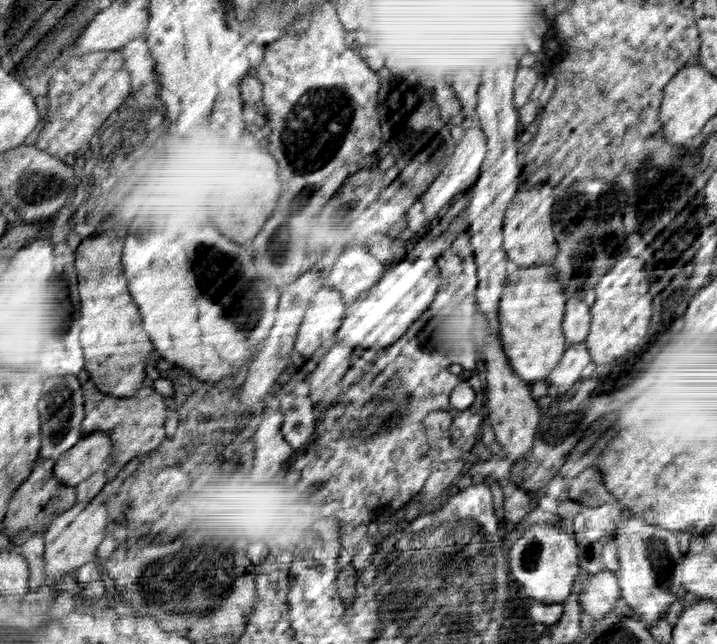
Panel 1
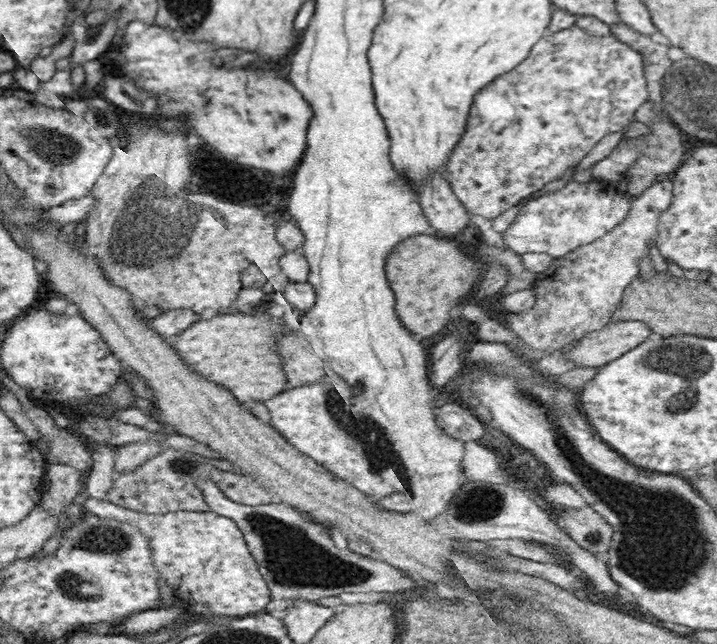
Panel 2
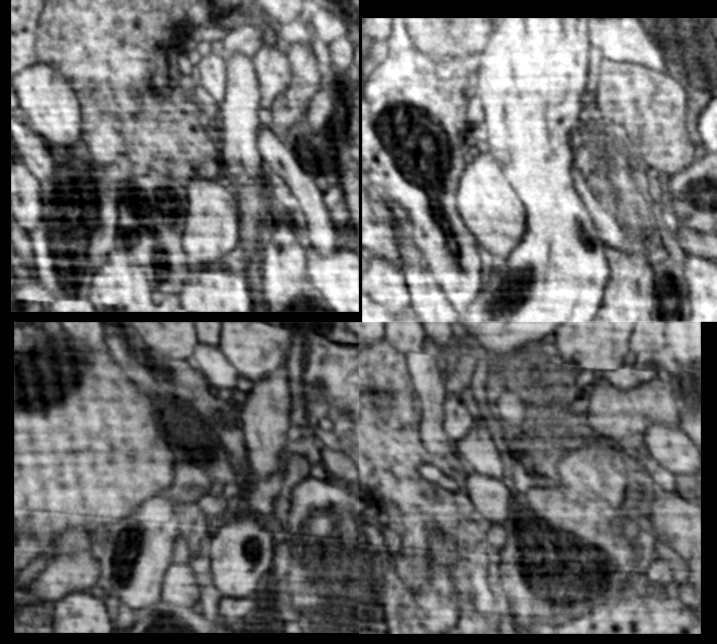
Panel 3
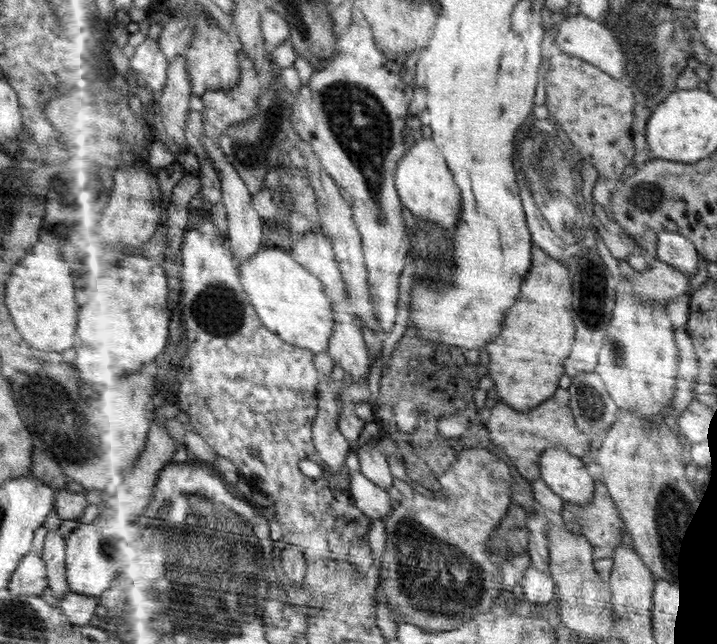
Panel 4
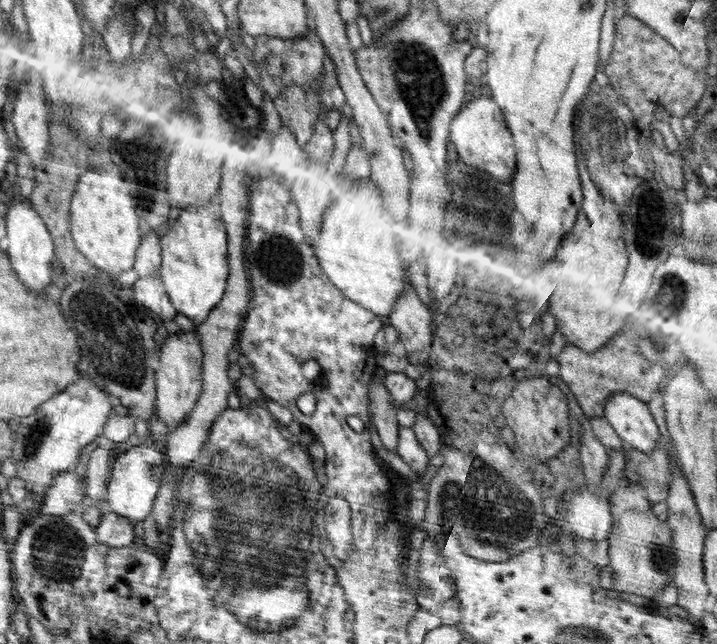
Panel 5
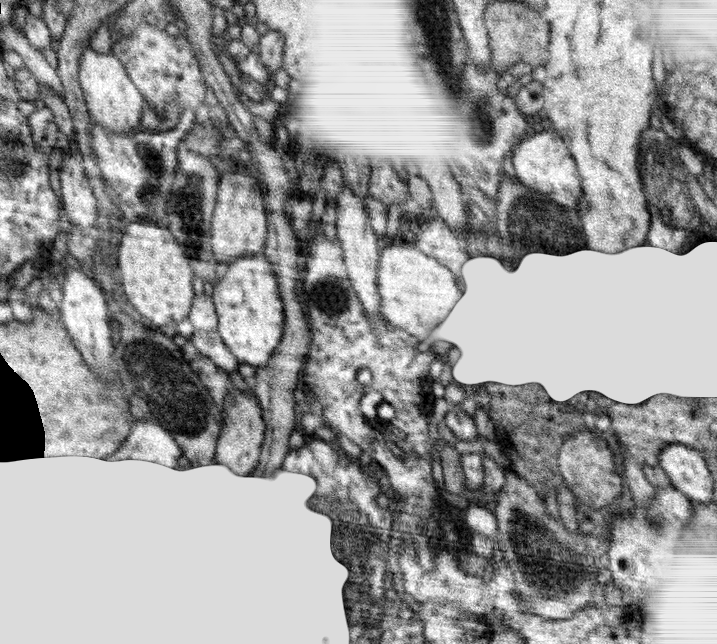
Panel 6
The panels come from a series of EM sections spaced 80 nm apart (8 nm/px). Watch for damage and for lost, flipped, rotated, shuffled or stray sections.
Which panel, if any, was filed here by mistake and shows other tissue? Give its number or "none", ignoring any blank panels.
2

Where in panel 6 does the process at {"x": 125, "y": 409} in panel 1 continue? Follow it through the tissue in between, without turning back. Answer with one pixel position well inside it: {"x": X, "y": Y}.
{"x": 673, "y": 414}

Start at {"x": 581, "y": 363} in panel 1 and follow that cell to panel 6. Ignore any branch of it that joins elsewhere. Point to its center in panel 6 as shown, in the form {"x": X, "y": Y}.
{"x": 209, "y": 343}

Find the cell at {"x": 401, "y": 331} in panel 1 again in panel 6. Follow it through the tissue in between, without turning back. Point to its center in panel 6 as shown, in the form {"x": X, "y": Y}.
{"x": 416, "y": 291}

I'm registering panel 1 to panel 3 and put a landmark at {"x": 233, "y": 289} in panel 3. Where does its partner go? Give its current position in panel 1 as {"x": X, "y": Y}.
{"x": 509, "y": 299}

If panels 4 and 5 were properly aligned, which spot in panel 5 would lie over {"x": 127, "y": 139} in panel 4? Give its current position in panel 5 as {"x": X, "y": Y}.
{"x": 185, "y": 76}

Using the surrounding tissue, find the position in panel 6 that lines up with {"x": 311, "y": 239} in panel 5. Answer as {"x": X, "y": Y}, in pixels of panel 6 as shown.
{"x": 363, "y": 275}

